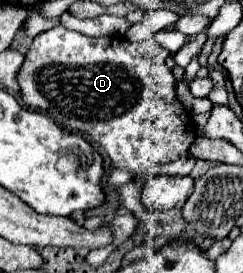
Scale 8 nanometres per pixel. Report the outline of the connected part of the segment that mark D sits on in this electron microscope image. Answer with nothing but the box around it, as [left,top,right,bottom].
[18,26,196,184]

